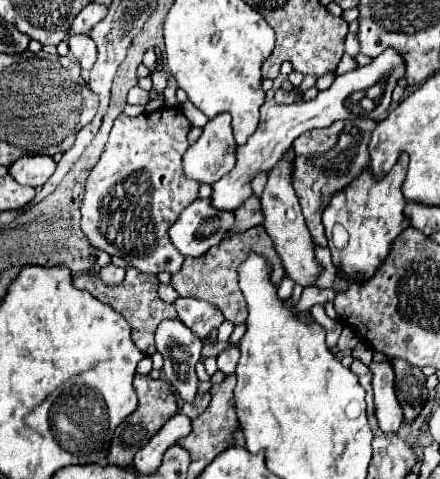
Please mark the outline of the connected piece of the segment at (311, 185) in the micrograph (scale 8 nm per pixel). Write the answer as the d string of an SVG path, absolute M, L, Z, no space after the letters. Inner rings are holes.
M360 118L360 120L344 120L344 122L334 122L328 128L318 128L312 132L306 132L304 136L298 136L292 144L294 150L294 190L300 198L302 214L306 218L306 224L310 228L310 234L316 244L326 246L326 236L322 232L322 210L326 208L330 196L338 190L342 190L346 184L350 184L370 162L370 152L368 144L372 138L372 132L376 128L376 122L370 118ZM332 148L336 148L336 154L328 154Z

